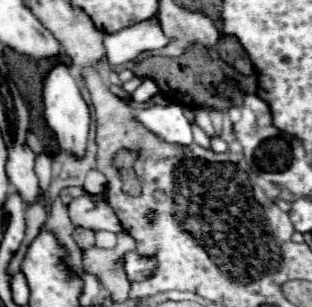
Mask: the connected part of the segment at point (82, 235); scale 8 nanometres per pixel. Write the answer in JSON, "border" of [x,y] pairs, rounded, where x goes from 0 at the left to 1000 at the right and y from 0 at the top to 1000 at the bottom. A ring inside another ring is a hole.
{"border":[[[244,743],[237,749],[237,782],[250,788],[256,808],[288,808],[288,801],[301,801],[301,756],[276,749],[276,743]]]}

